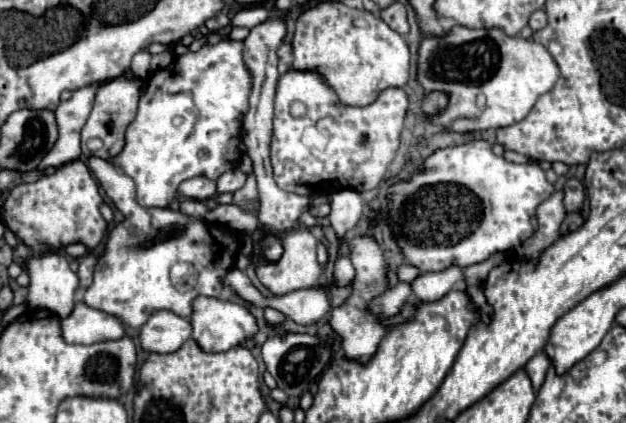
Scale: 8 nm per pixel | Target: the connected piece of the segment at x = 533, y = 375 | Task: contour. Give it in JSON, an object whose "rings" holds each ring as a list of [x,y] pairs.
{"rings":[[[545,350],[537,352],[537,354],[527,362],[525,370],[527,370],[527,374],[529,374],[529,378],[531,378],[531,382],[533,382],[533,388],[535,388],[535,390],[539,390],[539,386],[543,384],[543,378],[545,378],[545,374],[547,374],[547,368],[549,368],[549,366],[551,366],[551,358],[547,356],[547,352],[545,352]]]}

